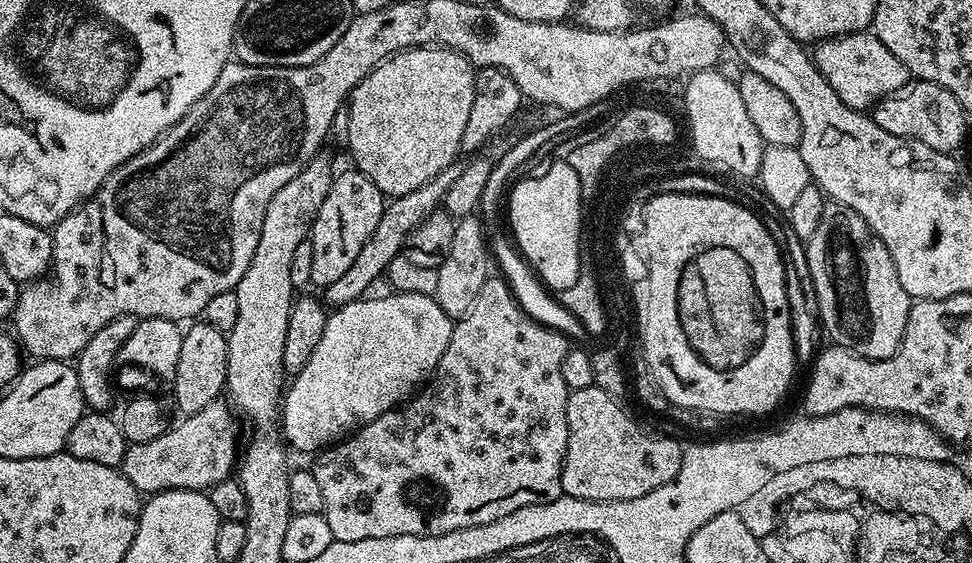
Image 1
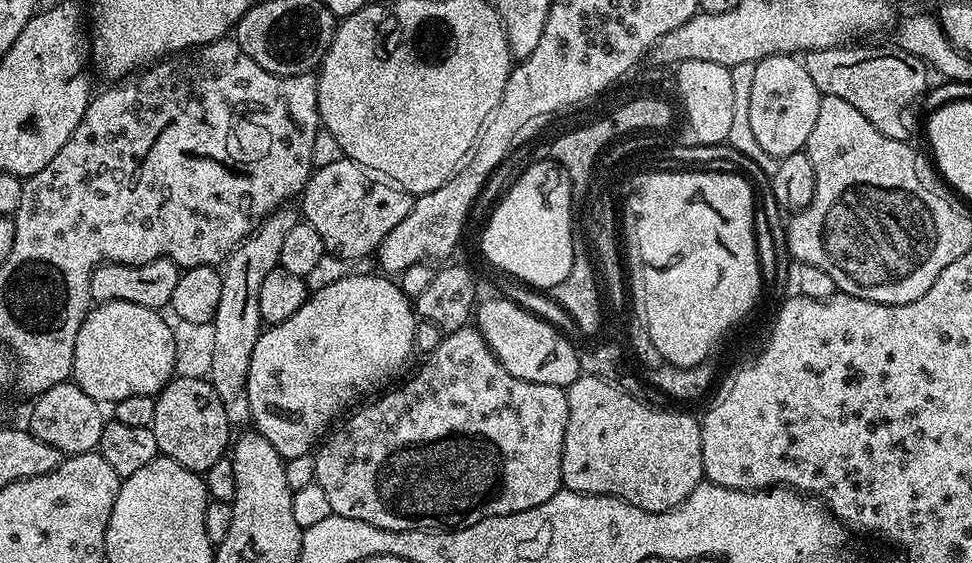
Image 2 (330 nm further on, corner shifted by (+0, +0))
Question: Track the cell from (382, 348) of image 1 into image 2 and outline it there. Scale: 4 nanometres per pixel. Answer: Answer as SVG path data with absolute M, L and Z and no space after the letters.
M384 274L375 275L376 276L346 275L338 282L334 282L330 286L326 286L317 292L312 292L311 295L309 295L308 301L294 314L290 314L290 318L286 318L286 322L265 327L263 331L261 331L258 342L254 346L254 354L250 362L250 374L248 375L248 397L250 398L250 410L252 411L252 424L254 425L255 431L261 432L270 442L270 446L274 446L274 450L278 450L280 456L287 459L294 459L300 455L311 453L317 441L333 427L332 419L334 419L339 412L345 411L344 413L347 413L349 409L357 403L355 400L358 399L359 396L364 396L367 392L374 391L375 388L381 387L380 389L383 389L385 387L383 384L386 383L391 376L398 375L399 372L403 370L404 363L406 363L411 356L414 356L414 349L416 347L414 334L416 333L418 317L413 301L400 289L399 283L397 283L395 279L389 278Z

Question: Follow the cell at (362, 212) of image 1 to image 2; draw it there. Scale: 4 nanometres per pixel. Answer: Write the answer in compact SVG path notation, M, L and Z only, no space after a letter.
M347 158L332 160L315 169L308 177L302 193L303 219L322 237L325 253L339 256L345 262L371 257L379 248L382 238L406 218L412 209L413 195L405 188L377 178L361 164Z

